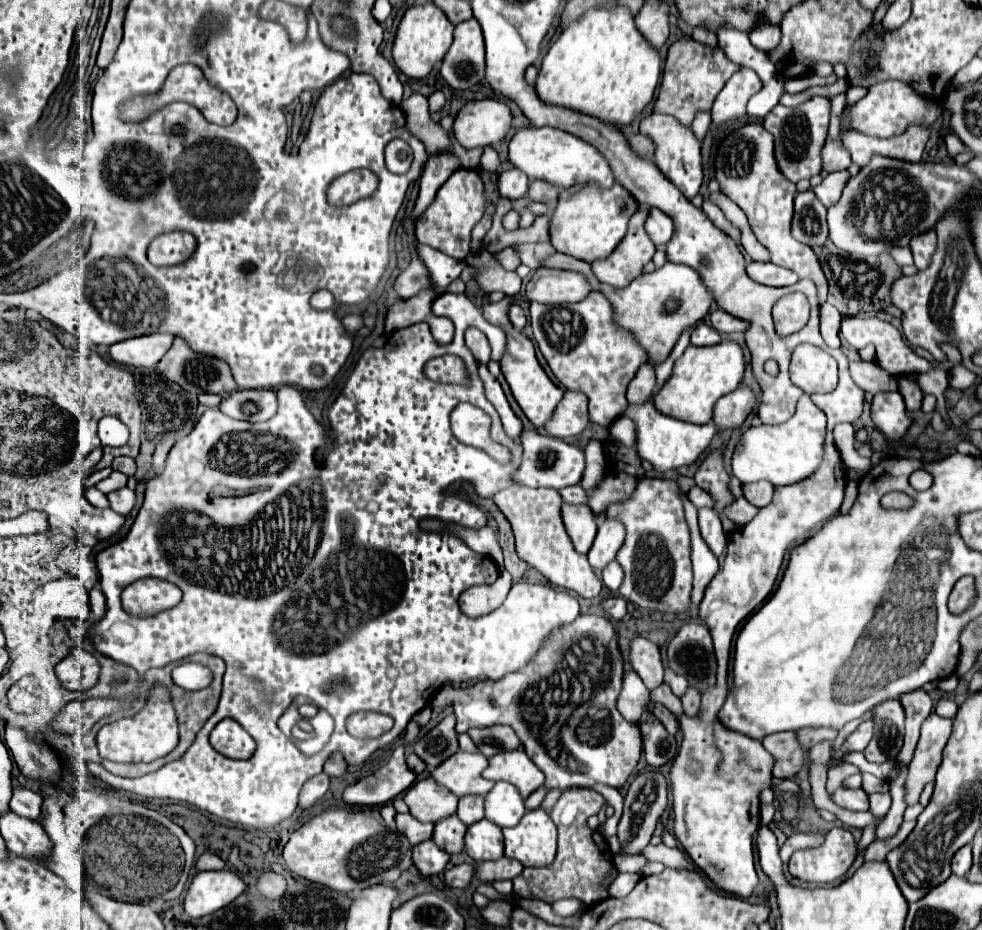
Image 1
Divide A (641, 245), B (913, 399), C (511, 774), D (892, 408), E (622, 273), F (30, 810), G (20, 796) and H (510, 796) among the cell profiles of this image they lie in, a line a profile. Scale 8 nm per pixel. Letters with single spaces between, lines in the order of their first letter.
A E
B
C
D
F G
H

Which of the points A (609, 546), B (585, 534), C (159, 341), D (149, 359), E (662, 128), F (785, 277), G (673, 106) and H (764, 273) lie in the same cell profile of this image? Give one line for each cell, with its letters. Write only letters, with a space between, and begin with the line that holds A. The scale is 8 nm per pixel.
A
B
C D
E
F H
G

